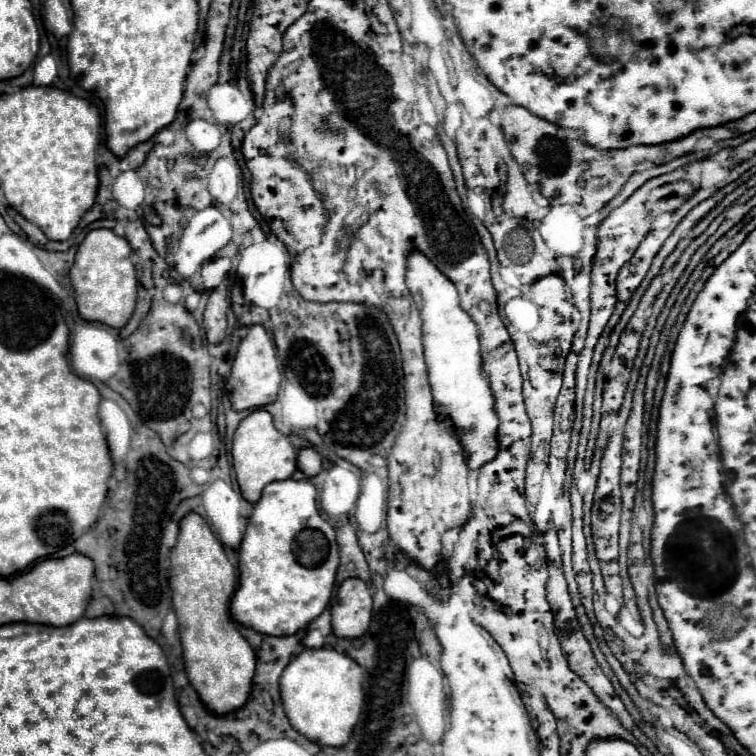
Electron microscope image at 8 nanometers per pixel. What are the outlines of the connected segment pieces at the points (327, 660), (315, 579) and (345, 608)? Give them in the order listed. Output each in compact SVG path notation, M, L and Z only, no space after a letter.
M332 647L304 649L282 671L280 695L286 717L294 729L318 745L342 747L350 739L362 711L362 669L354 659Z
M286 479L266 485L262 499L252 509L246 535L238 549L240 585L230 603L232 619L258 633L278 637L294 635L296 631L306 629L326 609L338 569L338 545L328 541L324 531L334 531L334 527L322 519L316 505L316 487L308 479Z
M346 579L336 593L338 601L332 607L332 631L336 637L360 637L364 635L370 626L370 617L372 617L372 595L368 585L362 579Z

